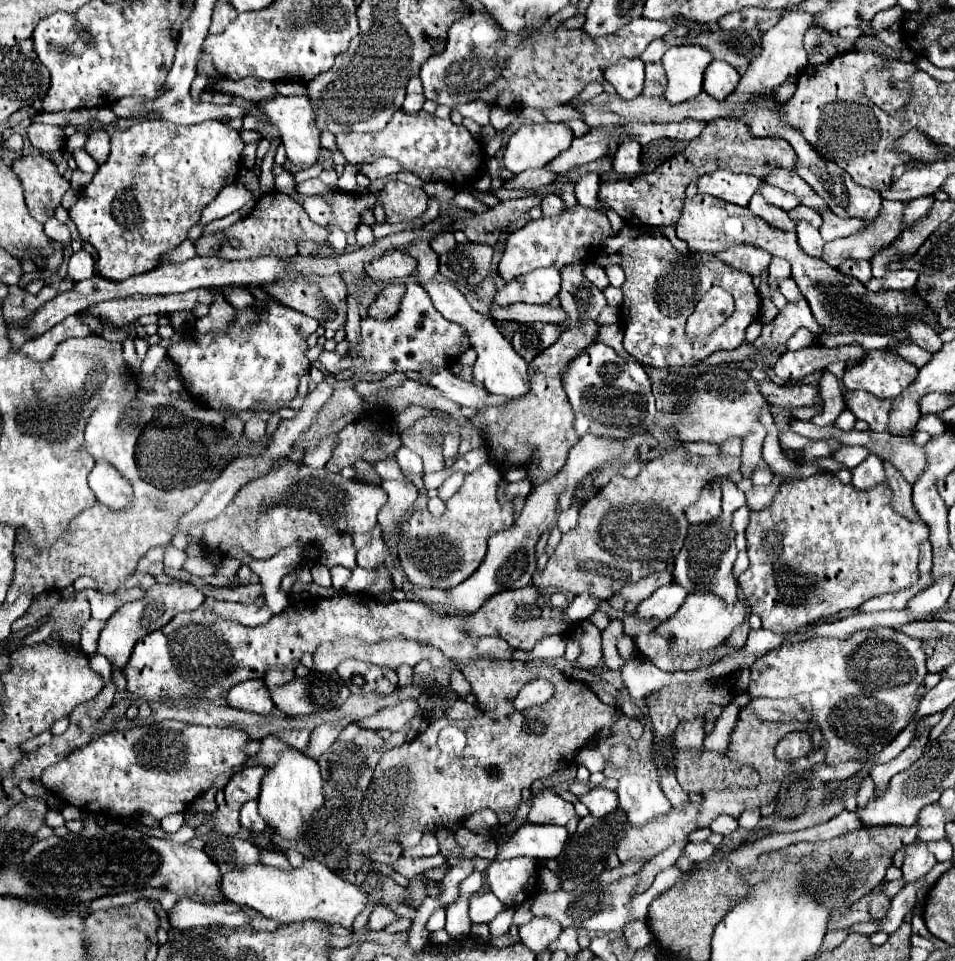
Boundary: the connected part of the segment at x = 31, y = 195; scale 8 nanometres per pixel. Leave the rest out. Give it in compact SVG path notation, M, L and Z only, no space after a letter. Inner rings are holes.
M44 155L18 157L12 163L12 171L24 187L30 215L38 223L46 223L50 217L54 217L56 207L60 207L62 195L70 189L70 181L66 181L58 173L56 165Z

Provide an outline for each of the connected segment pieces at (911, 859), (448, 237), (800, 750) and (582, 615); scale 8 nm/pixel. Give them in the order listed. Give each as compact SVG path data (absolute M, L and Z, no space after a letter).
M920 843L918 847L910 847L902 865L902 879L908 883L916 883L926 871L930 871L936 865L936 857L928 851L926 843Z
M444 231L444 233L436 235L436 237L430 241L430 247L432 247L438 255L450 251L454 245L456 245L456 239L454 239L454 235L452 235L450 231Z
M794 731L782 737L776 745L776 759L794 761L802 755L808 755L808 751L812 751L812 739L808 731Z
M588 593L578 595L578 597L564 609L564 619L570 621L570 623L588 619L588 617L598 609L598 601L600 601L600 599L588 595Z

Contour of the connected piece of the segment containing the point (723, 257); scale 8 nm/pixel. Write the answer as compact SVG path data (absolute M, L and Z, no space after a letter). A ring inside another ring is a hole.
M736 245L730 247L722 253L716 253L714 257L696 257L698 261L712 261L712 259L720 259L722 263L728 263L730 267L744 271L752 277L760 277L768 265L772 255L768 255L766 251L760 251L758 247L750 247L750 245Z

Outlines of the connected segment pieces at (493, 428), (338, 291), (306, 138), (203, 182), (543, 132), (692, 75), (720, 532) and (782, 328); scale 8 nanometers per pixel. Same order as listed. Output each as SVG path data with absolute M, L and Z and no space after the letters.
M574 263L562 269L562 289L558 297L560 307L566 313L566 321L558 325L560 339L556 339L552 347L544 349L540 355L536 355L536 359L528 363L530 391L524 397L510 401L508 405L482 407L472 419L468 419L468 423L482 433L490 451L488 457L500 471L510 467L526 467L532 457L538 457L540 469L546 473L558 473L566 463L572 443L578 439L574 429L574 411L562 387L562 373L570 359L584 351L584 347L596 343L600 331L596 317L606 305L602 291L584 277L582 269L582 263Z
M296 277L296 279L284 279L284 281L276 281L270 285L264 285L266 291L278 299L280 303L318 319L320 325L324 325L326 329L338 331L344 327L346 323L346 283L338 277Z
M276 93L272 99L264 99L258 103L260 111L264 113L266 121L278 129L278 135L282 139L282 145L286 147L286 155L288 159L296 165L296 167L304 167L304 165L312 165L318 157L320 151L320 133L314 125L314 115L312 115L312 107L306 95L280 95Z
M142 119L142 121L134 123L130 129L126 129L126 131L114 133L110 141L112 141L112 151L108 155L108 161L104 165L100 165L98 173L94 175L94 179L90 181L90 185L82 191L82 195L78 197L78 201L68 209L68 213L70 213L70 219L74 221L80 237L84 241L88 241L98 251L98 273L102 277L106 277L106 279L112 279L112 281L124 281L124 279L128 279L132 275L138 275L138 273L146 273L146 271L156 269L158 263L160 263L160 257L164 253L176 249L186 239L188 229L198 223L202 209L212 199L216 199L216 195L220 193L220 189L226 187L226 185L236 183L240 155L242 155L242 149L244 149L244 141L240 139L240 133L236 129L232 129L224 121L204 121L200 125L174 125L174 123L160 121L160 119Z
M562 123L522 125L506 143L504 167L512 173L544 167L556 155L568 149L574 135Z
M700 45L670 47L662 59L668 75L664 97L670 103L682 103L696 97L702 91L704 71L712 59L712 53Z
M722 481L722 509L724 513L720 519L712 523L702 523L702 525L690 525L688 527L688 537L684 541L684 547L680 549L680 555L676 557L676 567L674 567L674 581L688 589L688 593L704 593L710 591L718 597L722 597L726 603L736 603L736 579L732 575L732 565L736 561L738 549L734 545L734 531L732 531L732 513L746 505L746 495L730 481Z
M800 299L798 303L788 303L772 323L766 323L762 327L760 337L752 343L752 347L760 349L758 355L754 357L766 357L772 353L784 353L786 351L786 341L794 335L796 329L806 327L812 333L820 333L820 325L816 323L806 299Z

